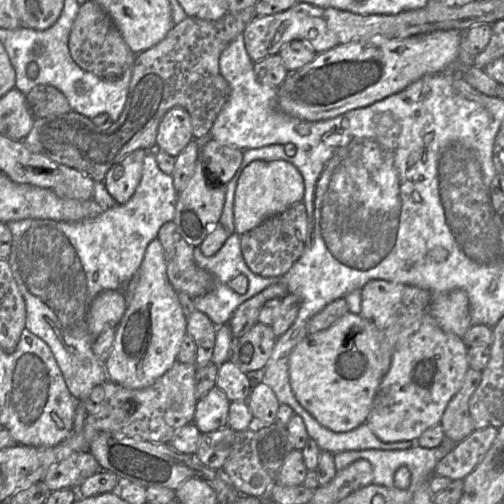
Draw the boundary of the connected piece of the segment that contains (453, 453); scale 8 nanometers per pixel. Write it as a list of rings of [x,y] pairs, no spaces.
[[[486,427],[474,430],[437,463],[434,475],[448,477],[450,480],[464,480],[483,459],[493,444],[498,428]]]

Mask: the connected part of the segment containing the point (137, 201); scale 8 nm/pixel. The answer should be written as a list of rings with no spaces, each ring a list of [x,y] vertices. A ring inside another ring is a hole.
[[[148,151],[143,163],[143,174],[135,193],[125,204],[116,203],[115,206],[100,213],[93,218],[84,219],[81,221],[55,221],[50,219],[23,219],[6,223],[12,233],[11,253],[7,258],[15,281],[19,287],[21,294],[24,297],[26,304],[26,328],[33,334],[45,341],[50,347],[57,364],[61,370],[64,381],[71,395],[78,401],[86,400],[91,394],[94,387],[102,385],[107,379],[106,365],[100,361],[93,352],[93,337],[90,334],[88,327],[88,313],[93,299],[104,290],[122,290],[130,281],[133,275],[138,271],[143,262],[147,246],[151,241],[158,237],[160,228],[169,221],[172,221],[176,212],[177,191],[174,187],[173,176],[164,173],[158,166],[154,151]]]

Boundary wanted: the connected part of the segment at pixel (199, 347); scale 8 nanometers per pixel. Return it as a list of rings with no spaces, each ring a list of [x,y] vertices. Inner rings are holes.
[[[197,309],[187,318],[187,334],[196,345],[197,368],[205,367],[212,362],[218,327],[205,313]]]

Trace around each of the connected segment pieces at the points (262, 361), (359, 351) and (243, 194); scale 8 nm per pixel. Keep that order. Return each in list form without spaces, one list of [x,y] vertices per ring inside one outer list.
[[[255,325],[237,340],[233,339],[229,360],[245,374],[263,369],[270,358],[277,337],[270,325]]]
[[[348,311],[329,328],[307,334],[293,348],[289,356],[288,372],[295,398],[320,425],[334,432],[351,431],[366,422],[384,377],[378,334],[360,314]]]
[[[254,160],[243,170],[235,192],[234,225],[235,232],[242,235],[265,219],[280,214],[292,205],[302,202],[304,180],[300,171],[285,160]]]

